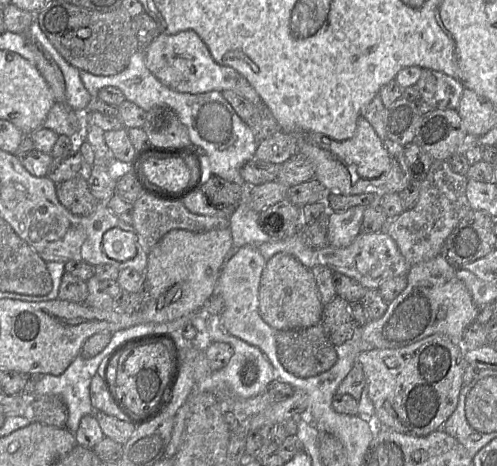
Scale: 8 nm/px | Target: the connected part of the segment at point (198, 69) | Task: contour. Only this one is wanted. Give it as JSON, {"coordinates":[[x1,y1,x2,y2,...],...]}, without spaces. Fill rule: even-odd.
{"coordinates":[[193,30,176,34,159,33,147,47,142,48,146,67,162,84,174,91,198,94,232,90,253,103,261,102,261,97,245,77,232,67,220,65,214,61,207,45]]}

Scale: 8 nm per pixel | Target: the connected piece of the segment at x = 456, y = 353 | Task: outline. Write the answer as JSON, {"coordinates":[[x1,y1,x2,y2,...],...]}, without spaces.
{"coordinates":[[436,333,401,348,362,351,357,356,356,364,363,370,368,396,375,408,374,422,377,427,415,436,426,436,441,429,456,409,463,387,463,373,468,365,464,350,461,342,454,342,447,336]]}

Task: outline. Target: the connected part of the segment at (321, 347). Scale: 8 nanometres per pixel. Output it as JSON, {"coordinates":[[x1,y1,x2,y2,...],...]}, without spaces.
{"coordinates":[[321,324,275,332,277,357,286,371,309,378,328,371,337,361,337,347,326,337]]}

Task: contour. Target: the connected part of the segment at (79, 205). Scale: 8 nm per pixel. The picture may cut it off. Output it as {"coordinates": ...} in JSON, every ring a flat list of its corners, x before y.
{"coordinates":[[79,174,56,184,56,195,68,211,78,216,90,215,98,205,98,200,89,189,86,174]]}

